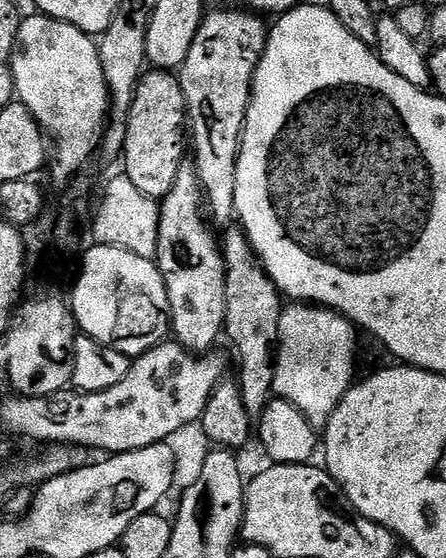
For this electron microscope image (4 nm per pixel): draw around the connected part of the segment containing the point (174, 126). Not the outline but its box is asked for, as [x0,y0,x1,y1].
[121,69,189,200]

